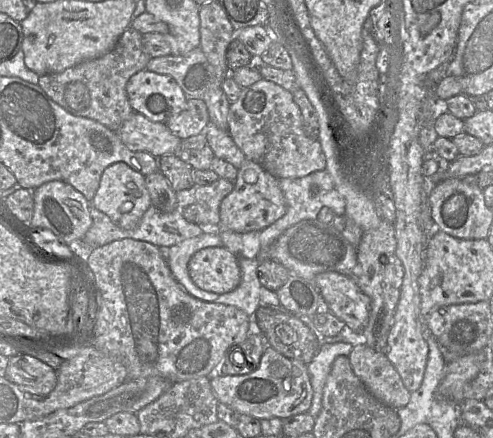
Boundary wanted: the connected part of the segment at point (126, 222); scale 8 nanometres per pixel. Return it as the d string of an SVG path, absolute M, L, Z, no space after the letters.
M124 162L111 164L103 171L99 187L91 203L99 211L105 213L118 227L125 230L134 229L140 224L144 213L151 206L145 176Z

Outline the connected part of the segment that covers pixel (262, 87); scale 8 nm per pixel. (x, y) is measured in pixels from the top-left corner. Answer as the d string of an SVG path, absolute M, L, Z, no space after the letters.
M266 79L242 88L238 99L230 103L228 133L246 159L260 164L276 178L300 178L326 167L326 158L318 139L307 136L303 130L302 115L293 101L292 92Z

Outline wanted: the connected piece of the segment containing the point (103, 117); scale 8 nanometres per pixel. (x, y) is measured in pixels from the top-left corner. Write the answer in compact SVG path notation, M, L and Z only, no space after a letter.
M128 27L114 49L107 54L81 62L59 73L41 75L38 85L50 99L72 115L96 120L117 131L134 112L126 92L127 82L131 76L146 69L151 58L143 46L142 34Z

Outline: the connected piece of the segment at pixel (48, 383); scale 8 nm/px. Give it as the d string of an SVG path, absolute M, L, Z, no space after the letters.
M30 355L8 357L6 378L29 393L47 395L56 386L56 371Z

